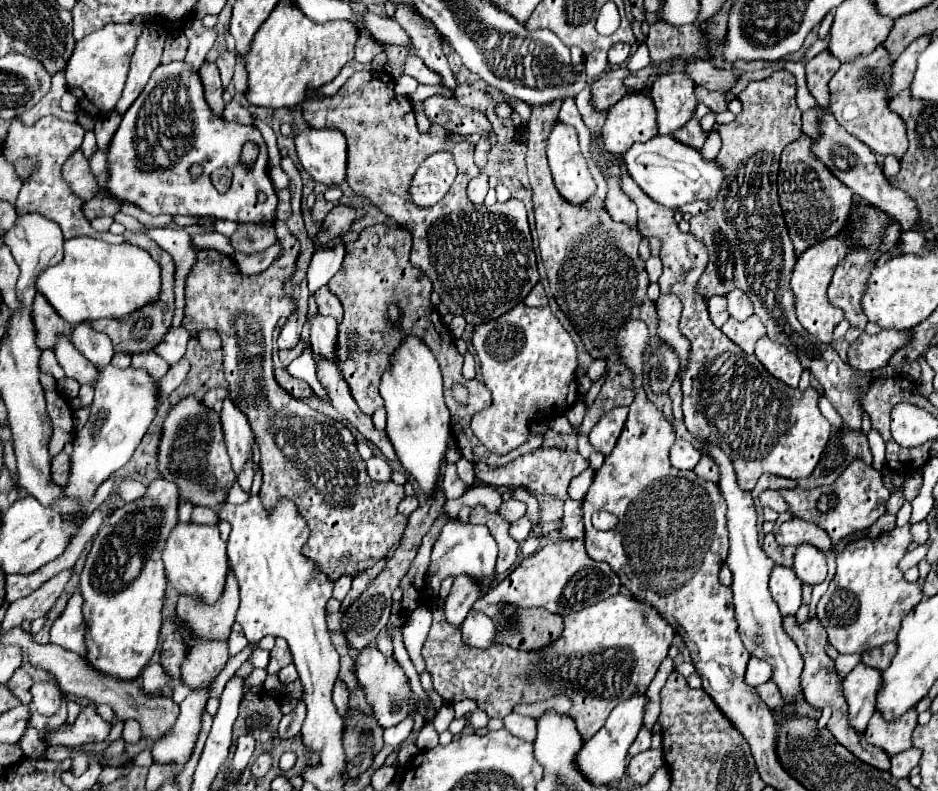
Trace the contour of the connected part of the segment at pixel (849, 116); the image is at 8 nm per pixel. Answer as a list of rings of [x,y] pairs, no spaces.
[[[884,46],[876,48],[868,56],[860,56],[860,60],[852,60],[852,64],[840,64],[840,70],[830,80],[830,106],[828,110],[836,116],[838,124],[846,128],[852,136],[860,138],[872,152],[882,156],[894,154],[902,158],[908,148],[906,124],[888,108],[888,80],[892,78],[892,60],[888,60],[888,52]]]

